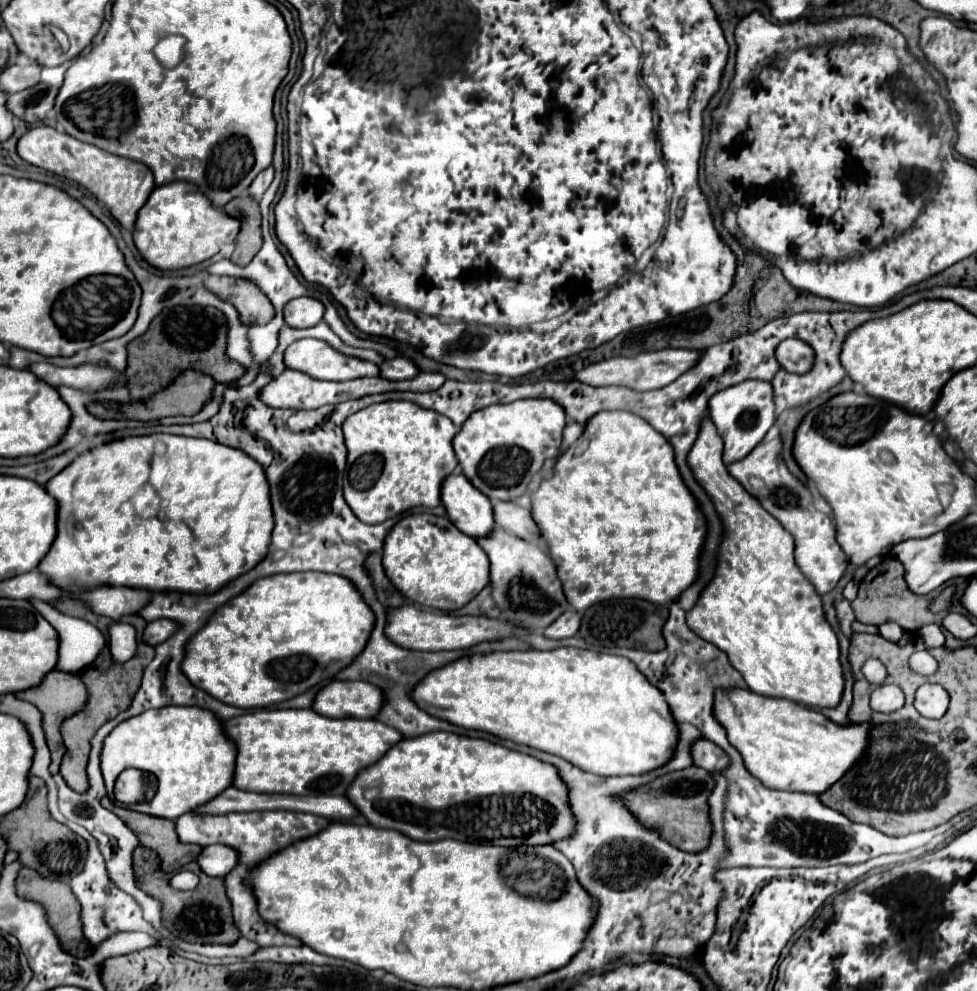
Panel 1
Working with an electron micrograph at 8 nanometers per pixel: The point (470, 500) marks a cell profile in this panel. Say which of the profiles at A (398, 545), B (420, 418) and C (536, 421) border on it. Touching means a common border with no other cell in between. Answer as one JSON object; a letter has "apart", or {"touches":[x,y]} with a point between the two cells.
{"A":{"touches":[459,529]},"B":{"touches":[441,485]},"C":{"touches":[474,486]}}

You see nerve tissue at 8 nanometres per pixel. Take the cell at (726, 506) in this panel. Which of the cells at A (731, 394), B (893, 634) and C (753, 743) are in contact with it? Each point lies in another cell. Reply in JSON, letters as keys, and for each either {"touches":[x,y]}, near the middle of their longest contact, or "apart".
{"A":{"touches":[720,437]},"B":"apart","C":{"touches":[781,697]}}

